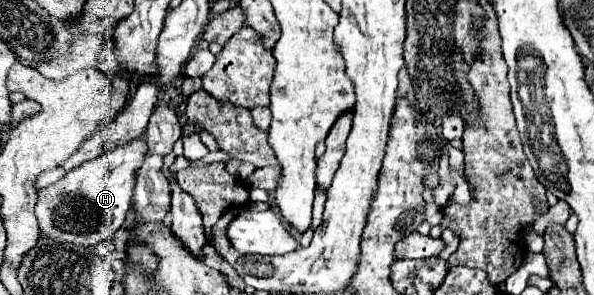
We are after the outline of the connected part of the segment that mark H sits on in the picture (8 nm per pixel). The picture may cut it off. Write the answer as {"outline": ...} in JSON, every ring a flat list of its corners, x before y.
{"outline":[[145,137,131,139,125,145,107,151,77,169,69,171,61,181,39,191,35,215,39,219,41,233,57,241,67,241,83,247,97,245,99,241,111,239,125,221,125,215,133,203,133,189,137,171,145,161,147,141]]}

